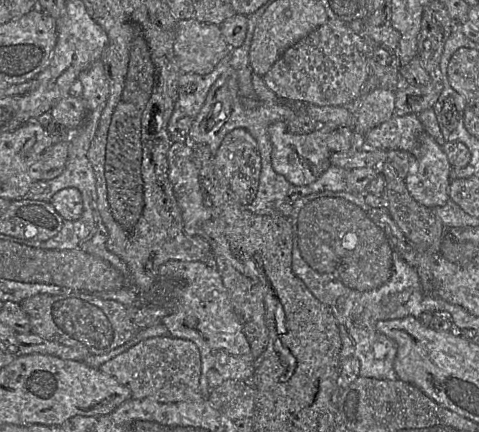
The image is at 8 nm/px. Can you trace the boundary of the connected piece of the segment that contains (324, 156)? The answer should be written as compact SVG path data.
M278 121L270 125L269 135L272 143L271 162L273 169L284 176L293 186L305 186L316 181L330 165L332 152L327 146L327 137L338 126L318 125L309 134L289 132L286 122Z

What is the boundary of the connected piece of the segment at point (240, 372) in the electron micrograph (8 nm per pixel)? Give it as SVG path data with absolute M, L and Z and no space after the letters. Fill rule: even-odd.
M171 260L163 264L158 275L180 282L176 296L168 302L168 313L162 318L169 336L193 342L200 353L201 374L199 389L203 397L209 394L207 372L215 369L223 380L250 382L256 360L251 353L242 323L233 309L231 299L217 267L203 261Z

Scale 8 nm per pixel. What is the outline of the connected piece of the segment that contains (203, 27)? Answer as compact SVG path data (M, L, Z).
M194 19L177 20L173 45L180 73L205 75L231 53L220 26Z

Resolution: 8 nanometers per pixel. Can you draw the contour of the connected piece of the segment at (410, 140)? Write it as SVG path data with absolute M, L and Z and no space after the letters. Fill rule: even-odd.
M409 114L405 116L394 115L390 120L371 129L365 135L365 147L370 149L381 149L381 150L403 150L403 151L410 152L411 154L413 154L415 158L415 150L419 144L419 137L423 133L424 133L424 127L416 114Z

